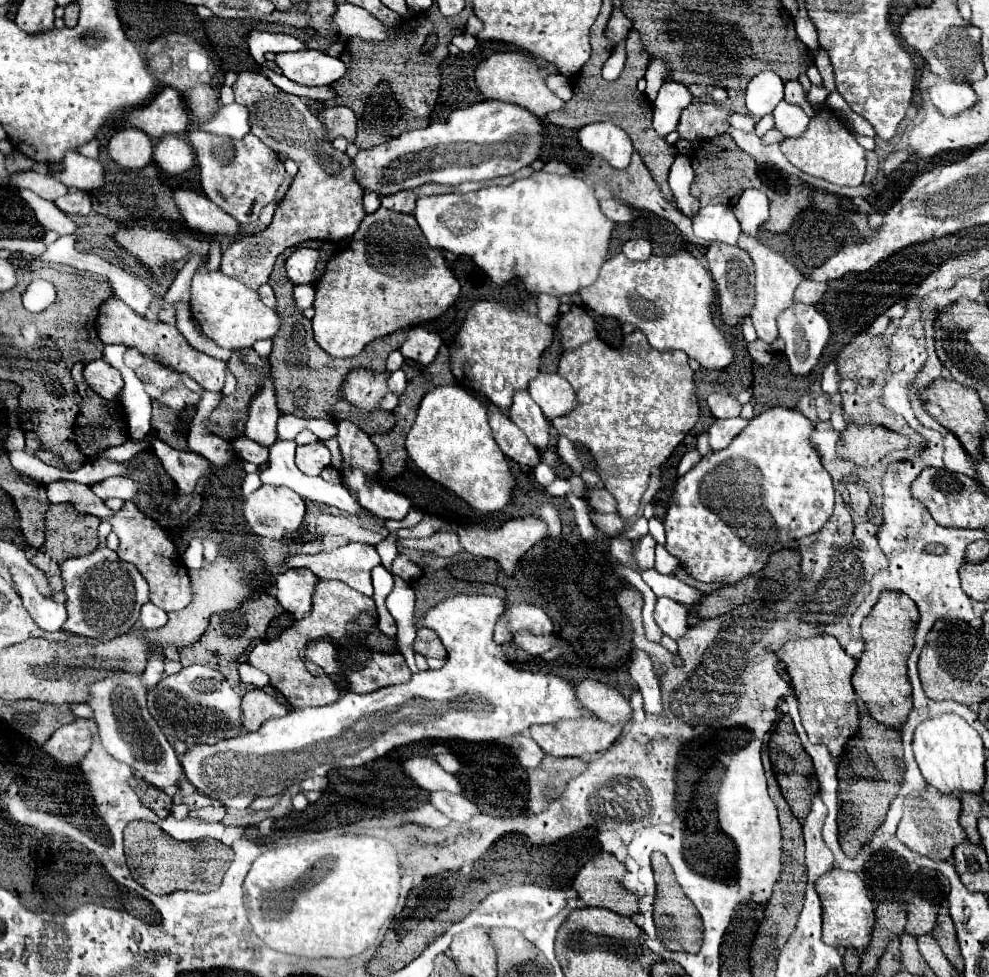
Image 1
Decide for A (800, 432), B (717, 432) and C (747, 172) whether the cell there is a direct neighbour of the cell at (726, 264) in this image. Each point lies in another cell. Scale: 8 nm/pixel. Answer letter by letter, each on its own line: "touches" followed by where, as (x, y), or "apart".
A: apart
B: apart
C: apart

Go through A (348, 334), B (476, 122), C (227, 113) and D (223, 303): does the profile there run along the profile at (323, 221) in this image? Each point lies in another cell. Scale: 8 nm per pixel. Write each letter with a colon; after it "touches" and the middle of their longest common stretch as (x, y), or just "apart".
A: touches (359, 225)
B: touches (355, 176)
C: touches (248, 111)
D: touches (238, 280)

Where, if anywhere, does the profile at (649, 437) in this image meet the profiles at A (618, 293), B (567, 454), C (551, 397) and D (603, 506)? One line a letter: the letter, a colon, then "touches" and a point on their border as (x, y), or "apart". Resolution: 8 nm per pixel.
A: touches (657, 348)
B: touches (568, 438)
C: touches (573, 392)
D: touches (613, 496)

